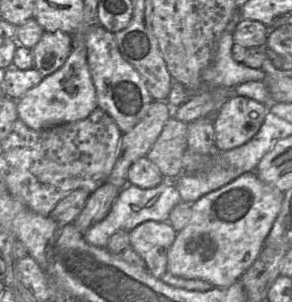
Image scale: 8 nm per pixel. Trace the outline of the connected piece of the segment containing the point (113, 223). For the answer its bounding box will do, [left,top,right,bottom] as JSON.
[84,179,181,247]

